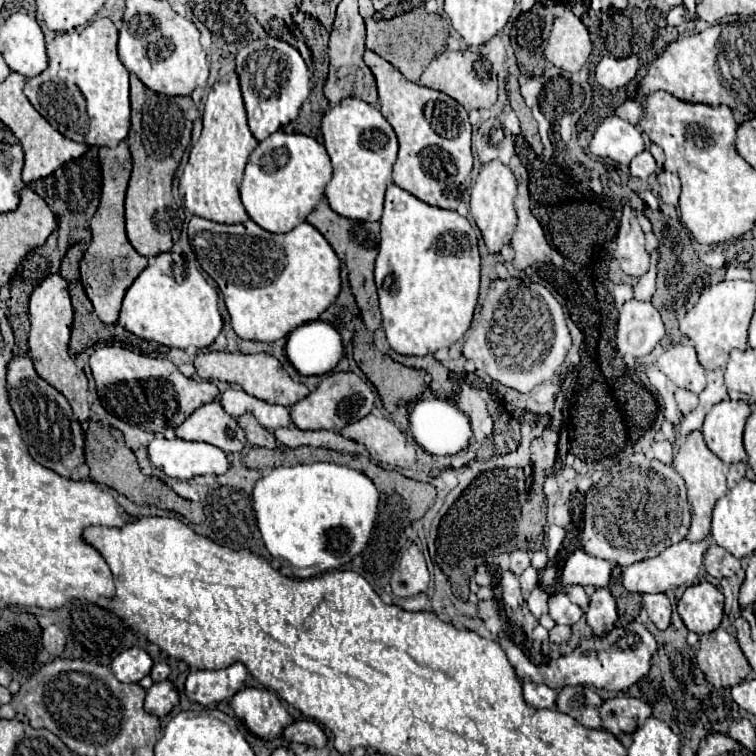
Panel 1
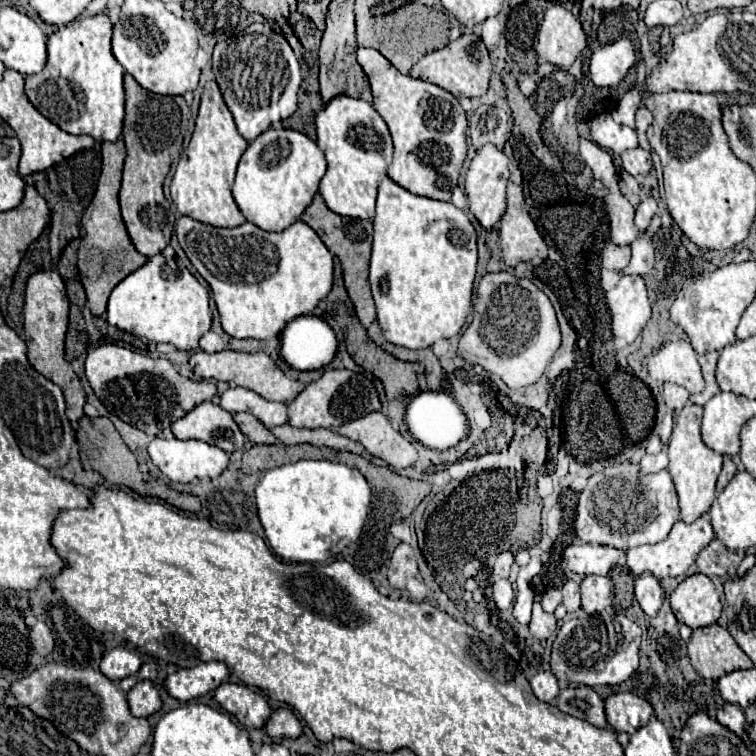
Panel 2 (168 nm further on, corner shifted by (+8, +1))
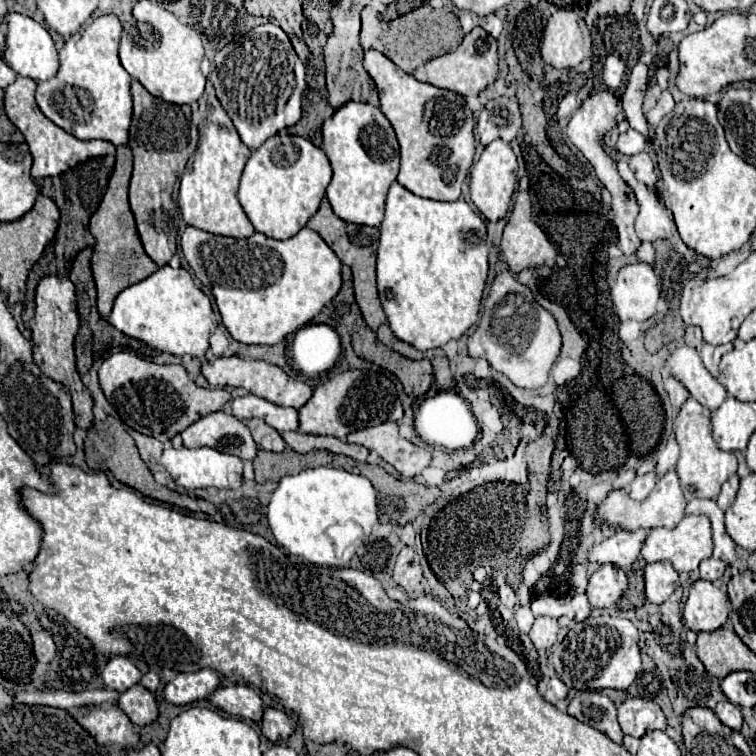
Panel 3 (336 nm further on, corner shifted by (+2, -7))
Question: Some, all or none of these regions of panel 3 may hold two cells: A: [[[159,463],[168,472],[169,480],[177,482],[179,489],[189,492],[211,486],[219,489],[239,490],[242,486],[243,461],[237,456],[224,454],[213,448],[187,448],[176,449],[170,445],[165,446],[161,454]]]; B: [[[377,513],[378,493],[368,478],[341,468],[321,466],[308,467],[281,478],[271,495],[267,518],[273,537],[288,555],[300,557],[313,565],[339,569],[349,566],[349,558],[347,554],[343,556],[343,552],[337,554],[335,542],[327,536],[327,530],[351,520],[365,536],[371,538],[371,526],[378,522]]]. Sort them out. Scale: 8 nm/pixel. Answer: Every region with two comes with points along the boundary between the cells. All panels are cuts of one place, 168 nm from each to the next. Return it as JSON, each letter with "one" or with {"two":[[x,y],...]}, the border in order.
{"A":"one","B":"one"}

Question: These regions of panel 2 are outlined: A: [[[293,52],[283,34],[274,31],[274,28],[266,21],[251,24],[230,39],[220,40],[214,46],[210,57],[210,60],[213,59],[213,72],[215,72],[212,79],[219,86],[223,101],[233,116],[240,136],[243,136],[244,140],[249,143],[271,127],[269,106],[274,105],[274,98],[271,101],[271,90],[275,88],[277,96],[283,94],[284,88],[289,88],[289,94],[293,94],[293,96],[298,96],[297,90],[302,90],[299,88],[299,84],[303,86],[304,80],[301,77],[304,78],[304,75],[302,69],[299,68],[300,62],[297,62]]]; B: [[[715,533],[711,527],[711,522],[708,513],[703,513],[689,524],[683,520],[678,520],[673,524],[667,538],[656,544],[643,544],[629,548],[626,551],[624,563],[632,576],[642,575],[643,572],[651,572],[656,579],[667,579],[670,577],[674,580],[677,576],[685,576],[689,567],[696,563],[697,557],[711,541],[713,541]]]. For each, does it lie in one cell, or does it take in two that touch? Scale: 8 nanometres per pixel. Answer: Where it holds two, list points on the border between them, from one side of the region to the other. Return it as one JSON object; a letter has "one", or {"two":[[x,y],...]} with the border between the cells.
{"A":"one","B":"one"}

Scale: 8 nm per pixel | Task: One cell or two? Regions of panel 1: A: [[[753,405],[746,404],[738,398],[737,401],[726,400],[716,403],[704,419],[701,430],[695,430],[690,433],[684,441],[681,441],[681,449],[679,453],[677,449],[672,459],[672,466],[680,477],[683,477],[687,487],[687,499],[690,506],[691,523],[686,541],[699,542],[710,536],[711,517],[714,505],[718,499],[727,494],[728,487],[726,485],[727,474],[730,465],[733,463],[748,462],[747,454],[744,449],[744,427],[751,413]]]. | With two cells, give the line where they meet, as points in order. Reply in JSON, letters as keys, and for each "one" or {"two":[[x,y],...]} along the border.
{"A":{"two":[[700,430],[706,446],[729,466]]}}

